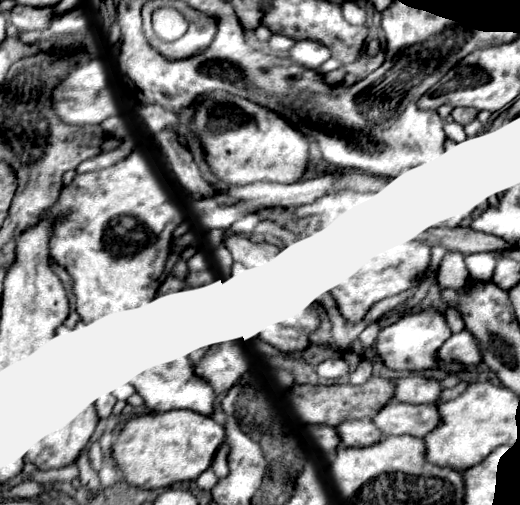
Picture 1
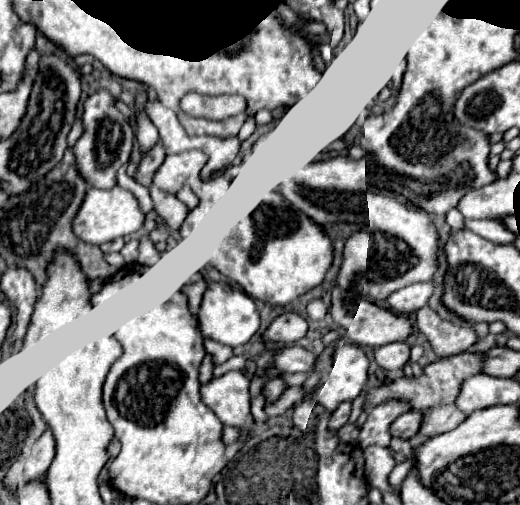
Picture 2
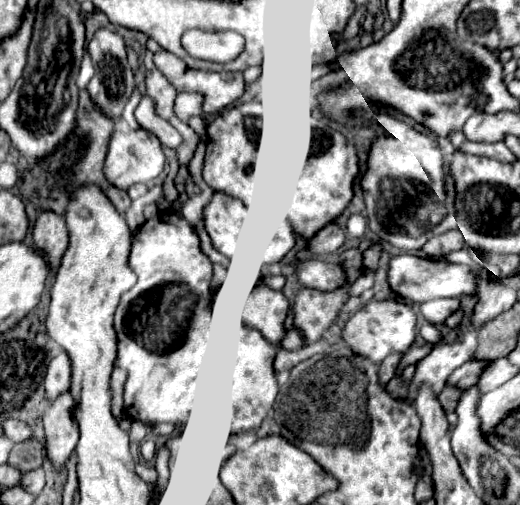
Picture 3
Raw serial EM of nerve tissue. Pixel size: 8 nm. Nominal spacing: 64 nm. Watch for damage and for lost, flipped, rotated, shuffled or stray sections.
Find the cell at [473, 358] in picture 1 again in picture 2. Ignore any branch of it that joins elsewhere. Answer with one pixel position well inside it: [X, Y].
[446, 340]

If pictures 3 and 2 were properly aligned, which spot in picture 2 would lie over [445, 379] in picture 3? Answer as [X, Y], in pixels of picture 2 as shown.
[397, 422]

